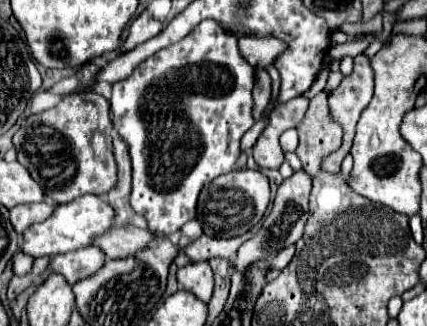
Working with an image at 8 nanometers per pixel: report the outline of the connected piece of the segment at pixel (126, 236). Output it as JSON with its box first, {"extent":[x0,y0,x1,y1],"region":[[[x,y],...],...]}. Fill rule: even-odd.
{"extent":[94,225,154,259],"region":[[[132,225],[114,227],[106,237],[98,237],[94,245],[98,245],[108,259],[124,259],[142,249],[146,249],[154,241],[154,235],[148,229],[138,229]]]}

